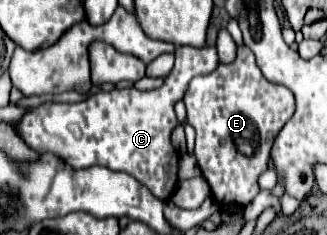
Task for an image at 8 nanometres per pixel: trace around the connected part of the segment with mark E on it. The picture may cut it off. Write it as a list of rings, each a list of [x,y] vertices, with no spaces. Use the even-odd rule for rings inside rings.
[[[240,45],[232,63],[218,63],[214,73],[190,81],[184,103],[188,123],[196,129],[194,155],[216,201],[224,207],[248,205],[258,195],[258,175],[268,169],[274,137],[294,113],[294,95],[286,87],[270,83],[258,69],[254,53]]]

